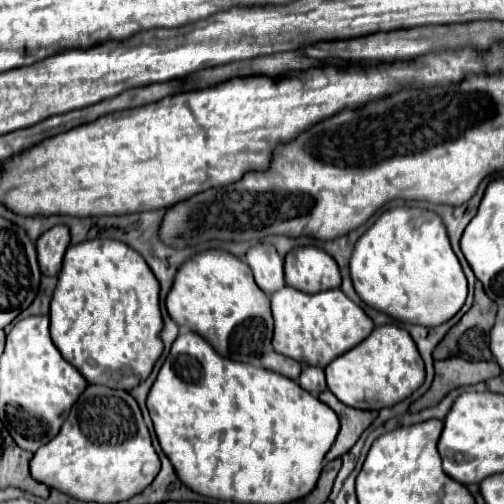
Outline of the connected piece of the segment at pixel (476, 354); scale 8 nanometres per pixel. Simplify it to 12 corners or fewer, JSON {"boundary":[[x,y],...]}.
{"boundary":[[477,281],[473,307],[449,329],[433,359],[491,359],[497,303]]}

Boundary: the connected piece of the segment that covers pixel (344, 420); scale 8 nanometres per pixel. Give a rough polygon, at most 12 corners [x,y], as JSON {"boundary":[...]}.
{"boundary":[[331,391],[319,399],[341,421],[333,449],[325,455],[333,461],[345,455],[359,435],[377,417],[377,411],[361,411],[343,405]]}

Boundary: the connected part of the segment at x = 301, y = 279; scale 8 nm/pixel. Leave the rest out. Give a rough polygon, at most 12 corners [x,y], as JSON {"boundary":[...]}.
{"boundary":[[315,245],[285,257],[285,283],[307,293],[341,285],[335,259]]}

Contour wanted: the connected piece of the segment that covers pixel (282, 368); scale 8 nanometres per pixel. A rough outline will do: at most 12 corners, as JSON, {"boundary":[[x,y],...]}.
{"boundary":[[267,351],[261,365],[289,379],[299,379],[301,363]]}

